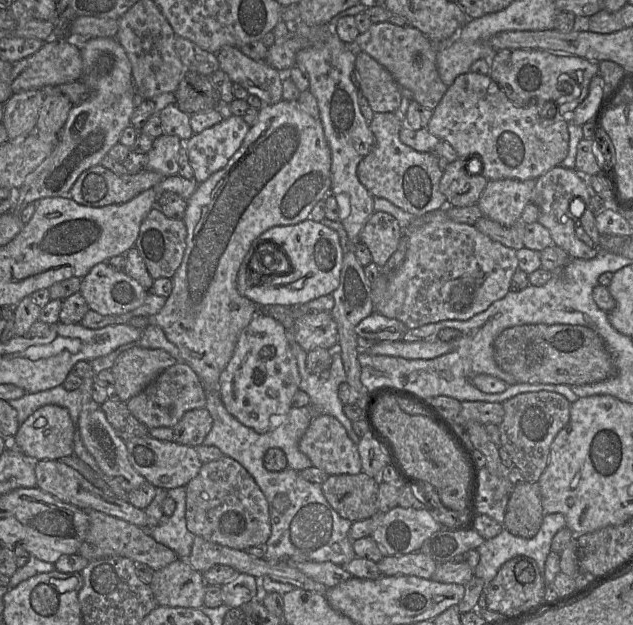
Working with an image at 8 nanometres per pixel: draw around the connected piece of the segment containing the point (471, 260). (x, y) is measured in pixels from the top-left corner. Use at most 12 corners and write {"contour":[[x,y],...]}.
{"contour":[[445,208],[415,217],[373,312],[411,330],[510,291],[516,250]]}

